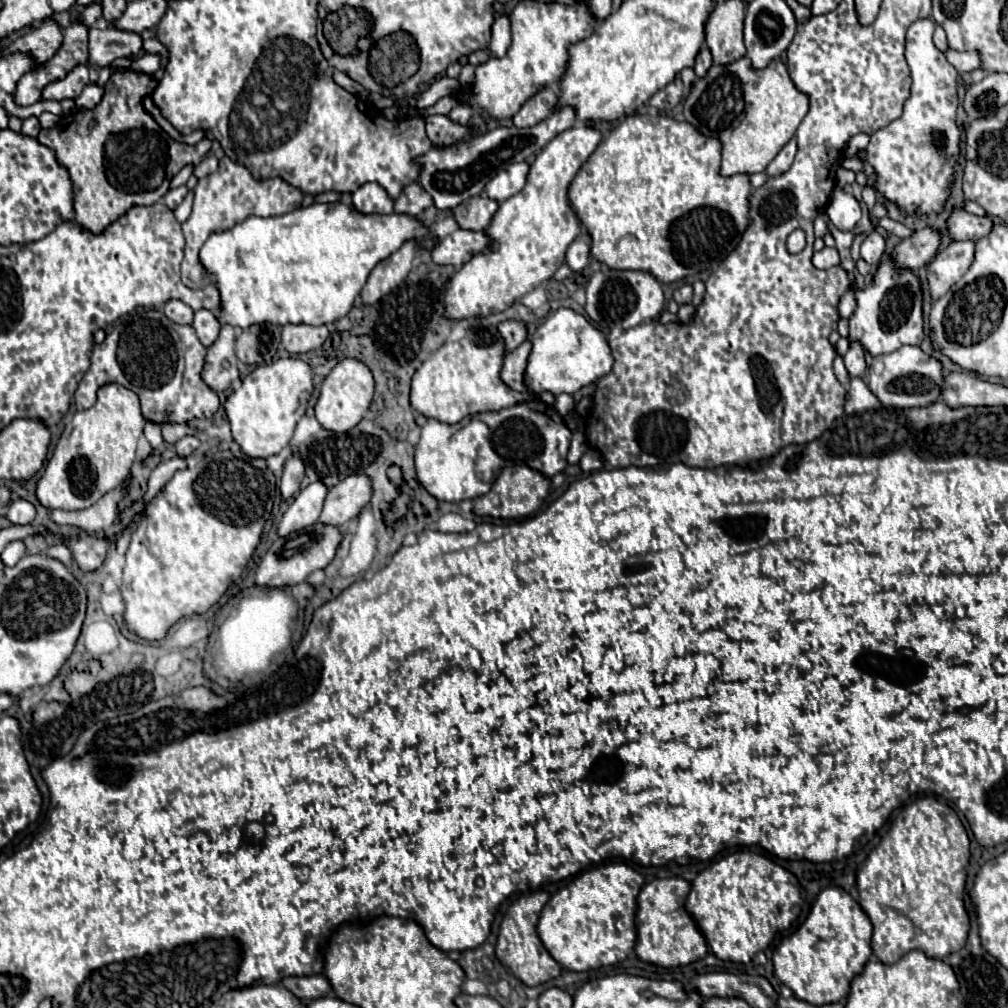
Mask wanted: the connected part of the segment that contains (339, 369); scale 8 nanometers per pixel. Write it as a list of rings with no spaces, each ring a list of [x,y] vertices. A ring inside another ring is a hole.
[[[344,358],[332,368],[332,372],[326,376],[322,384],[320,398],[314,406],[316,418],[326,430],[348,432],[366,416],[372,396],[374,396],[374,378],[372,378],[370,368],[356,358]]]

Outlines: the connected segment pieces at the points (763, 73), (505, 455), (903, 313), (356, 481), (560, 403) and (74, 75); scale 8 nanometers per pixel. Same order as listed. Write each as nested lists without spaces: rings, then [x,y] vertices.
[[[746,56],[728,66],[712,66],[704,78],[694,82],[684,102],[684,120],[704,136],[716,136],[722,142],[722,176],[764,172],[794,136],[806,112],[808,94],[794,86],[784,62],[778,58],[764,70],[752,68]]]
[[[542,400],[514,404],[498,412],[482,412],[458,424],[428,418],[422,426],[420,442],[416,444],[416,476],[418,482],[438,500],[472,500],[486,494],[500,470],[506,466],[530,464],[530,468],[548,478],[564,472],[570,440],[572,432],[562,416]]]
[[[892,260],[880,262],[872,286],[856,292],[858,308],[850,316],[850,338],[860,340],[872,356],[888,354],[900,346],[914,344],[920,346],[924,340],[924,322],[922,322],[922,286],[914,270],[896,268]]]
[[[354,474],[336,484],[324,502],[324,510],[320,514],[320,522],[324,524],[346,524],[356,518],[360,510],[372,498],[372,482],[366,474]]]
[[[558,394],[556,400],[554,400],[554,408],[556,408],[562,416],[566,416],[566,414],[570,414],[570,412],[574,410],[574,398],[572,398],[570,394]]]
[[[84,64],[72,68],[62,80],[54,80],[50,82],[44,92],[42,92],[42,98],[46,100],[64,100],[64,98],[76,98],[82,88],[90,82],[88,78],[88,68]]]

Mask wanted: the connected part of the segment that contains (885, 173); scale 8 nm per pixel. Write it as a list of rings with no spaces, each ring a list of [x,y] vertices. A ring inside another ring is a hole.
[[[916,20],[906,32],[906,60],[910,66],[912,86],[902,108],[902,116],[886,128],[876,130],[866,146],[866,160],[876,172],[876,190],[894,202],[908,216],[934,216],[944,210],[954,184],[954,168],[960,158],[960,130],[956,126],[958,94],[956,70],[932,42],[934,22]],[[952,160],[952,170],[948,162]]]

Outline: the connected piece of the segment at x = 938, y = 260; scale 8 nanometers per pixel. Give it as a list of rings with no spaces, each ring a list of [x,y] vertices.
[[[952,242],[948,248],[940,250],[928,264],[928,282],[932,298],[946,294],[954,282],[958,282],[970,264],[974,262],[974,242]]]

